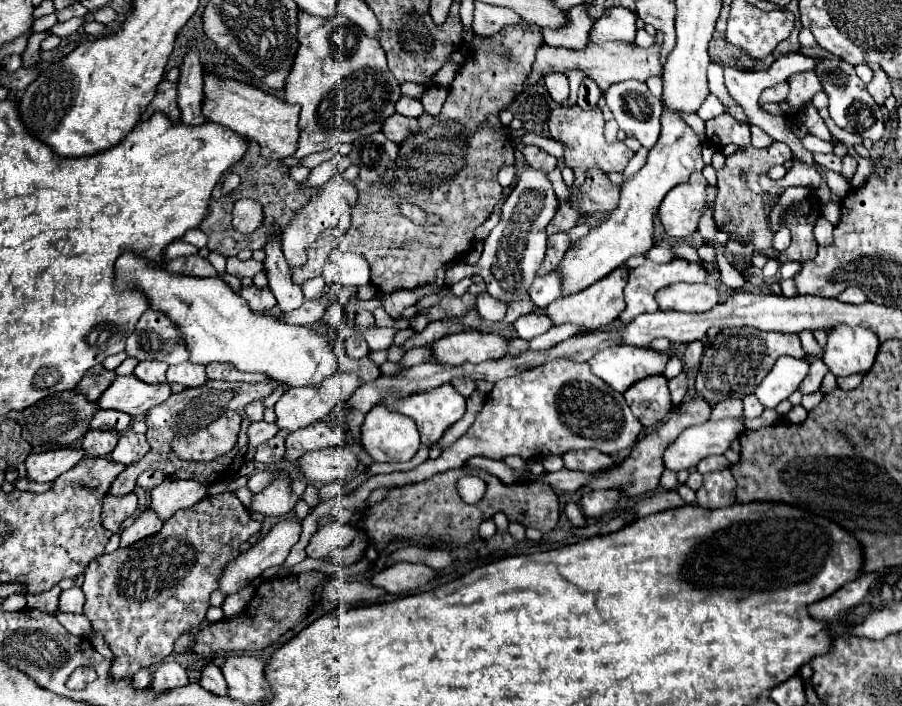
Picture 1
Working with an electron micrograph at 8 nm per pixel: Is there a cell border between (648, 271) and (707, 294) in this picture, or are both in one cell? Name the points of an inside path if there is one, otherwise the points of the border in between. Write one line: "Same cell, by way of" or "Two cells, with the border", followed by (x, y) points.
Two cells, with the border (659, 310), (659, 305), (655, 298), (658, 291), (676, 283), (700, 284), (709, 280)

